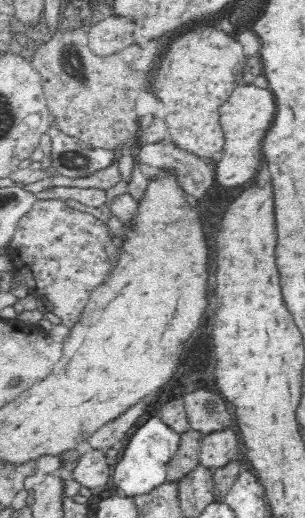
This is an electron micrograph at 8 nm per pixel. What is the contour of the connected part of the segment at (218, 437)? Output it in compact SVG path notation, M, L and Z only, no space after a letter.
M232 429L206 434L201 442L199 465L204 468L219 469L236 460L238 440Z

